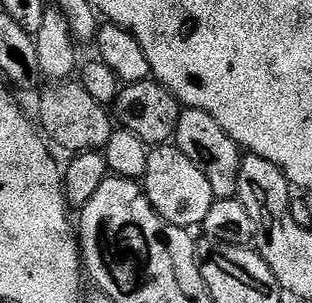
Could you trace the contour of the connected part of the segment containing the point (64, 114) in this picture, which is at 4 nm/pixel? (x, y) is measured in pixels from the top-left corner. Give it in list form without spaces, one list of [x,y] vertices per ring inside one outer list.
[[[79,79],[57,81],[46,87],[47,90],[44,88],[38,94],[40,97],[37,121],[42,132],[56,146],[59,144],[61,148],[68,149],[68,154],[71,155],[103,151],[113,132],[113,117],[108,106],[93,99],[93,96],[85,91],[85,87],[82,86]]]

